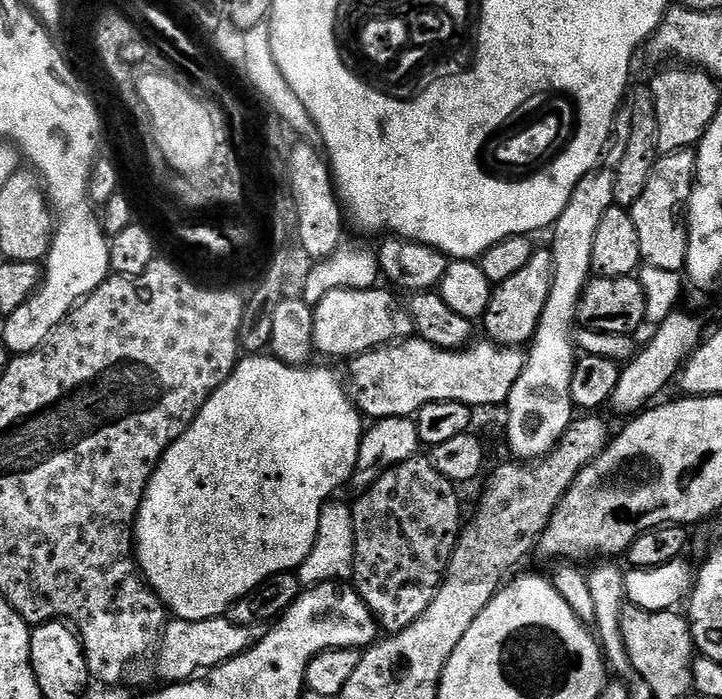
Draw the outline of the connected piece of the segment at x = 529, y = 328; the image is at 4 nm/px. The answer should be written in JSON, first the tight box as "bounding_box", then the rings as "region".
{"bounding_box":[482,247,554,348],"region":[[[537,247],[532,257],[518,274],[506,278],[506,282],[495,285],[490,298],[490,306],[482,317],[482,328],[488,331],[487,339],[493,344],[506,348],[520,348],[531,345],[538,330],[538,322],[542,318],[542,310],[546,310],[546,302],[550,298],[550,286],[554,278],[554,258],[547,247]]]}

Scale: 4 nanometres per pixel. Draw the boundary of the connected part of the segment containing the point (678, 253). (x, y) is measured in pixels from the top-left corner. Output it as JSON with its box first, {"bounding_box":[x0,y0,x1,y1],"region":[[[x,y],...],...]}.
{"bounding_box":[630,148,696,274],"region":[[[692,148],[661,155],[652,165],[646,190],[638,194],[638,202],[630,209],[634,227],[638,229],[640,259],[649,268],[677,274],[688,264],[688,229],[685,224],[685,204],[696,174],[696,154]]]}

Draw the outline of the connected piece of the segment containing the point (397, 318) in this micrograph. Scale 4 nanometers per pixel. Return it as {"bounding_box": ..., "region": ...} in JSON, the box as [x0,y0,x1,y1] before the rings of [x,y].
{"bounding_box":[314,286,413,358],"region":[[[384,286],[336,288],[325,294],[321,301],[315,304],[314,334],[315,347],[328,356],[345,356],[351,358],[360,356],[371,348],[382,348],[398,340],[409,339],[413,335],[412,316],[395,291]]]}

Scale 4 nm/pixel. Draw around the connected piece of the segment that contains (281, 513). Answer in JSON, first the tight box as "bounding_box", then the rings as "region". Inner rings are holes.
{"bounding_box":[134,354,366,620],"region":[[[252,354],[241,359],[235,370],[214,390],[214,394],[202,406],[202,410],[194,418],[194,422],[166,450],[166,454],[158,462],[154,474],[144,491],[140,509],[136,515],[134,529],[134,547],[136,562],[140,565],[144,579],[149,586],[160,595],[165,609],[177,620],[205,620],[227,613],[228,607],[238,598],[250,594],[266,578],[279,572],[291,572],[299,569],[300,564],[308,555],[316,541],[320,512],[325,504],[333,499],[332,496],[343,484],[347,485],[352,479],[358,462],[360,440],[366,431],[362,413],[356,406],[355,399],[349,389],[340,385],[340,380],[328,368],[315,366],[296,367],[285,364],[284,361],[273,358],[268,354]]]}

